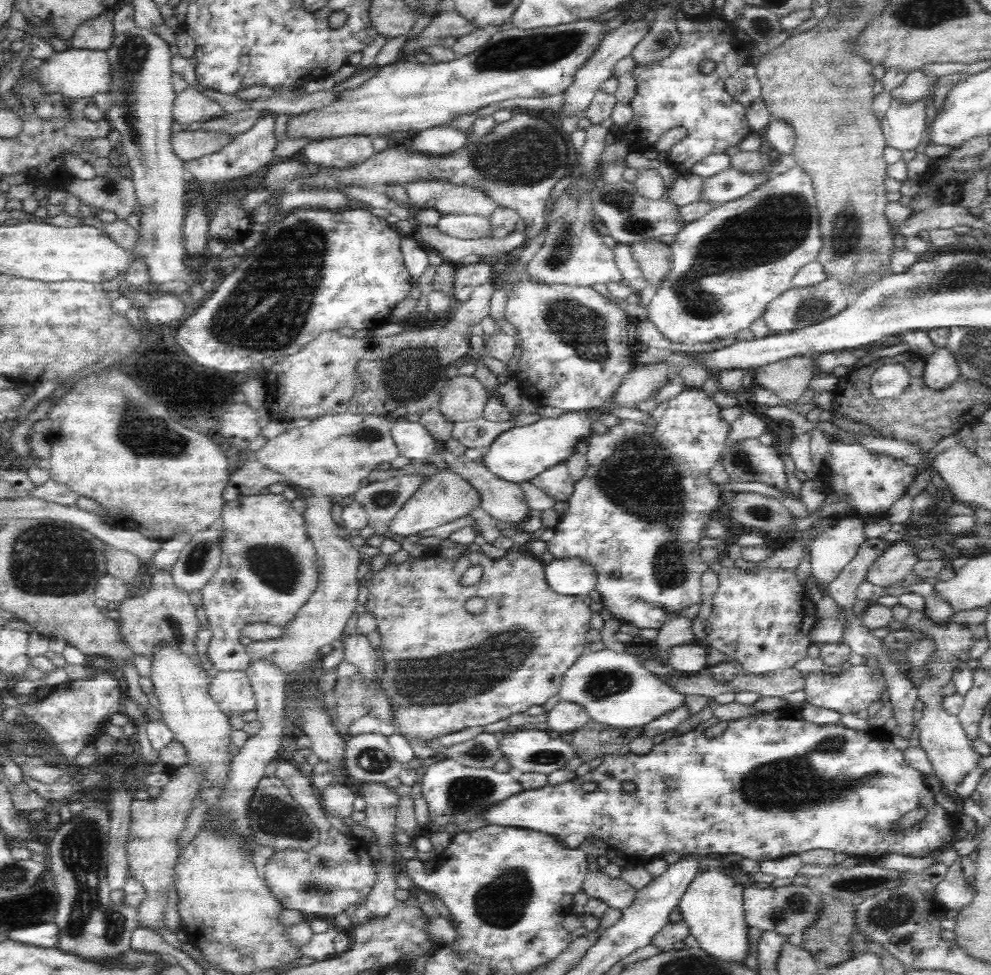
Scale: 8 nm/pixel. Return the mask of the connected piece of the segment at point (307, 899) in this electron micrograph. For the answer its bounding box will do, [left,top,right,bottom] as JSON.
[262,759,376,916]

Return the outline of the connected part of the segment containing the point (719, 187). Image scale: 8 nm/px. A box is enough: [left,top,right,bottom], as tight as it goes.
[701,167,765,202]

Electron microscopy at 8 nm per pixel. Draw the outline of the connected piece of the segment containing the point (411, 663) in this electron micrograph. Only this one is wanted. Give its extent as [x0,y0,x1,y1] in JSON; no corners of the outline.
[364,548,593,743]

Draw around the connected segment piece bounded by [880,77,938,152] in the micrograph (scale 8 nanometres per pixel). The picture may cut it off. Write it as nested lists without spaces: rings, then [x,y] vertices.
[[[936,80],[932,88],[920,100],[914,102],[899,102],[892,100],[886,116],[881,120],[881,129],[885,136],[885,144],[900,152],[914,150],[925,137],[926,110],[933,104]]]

